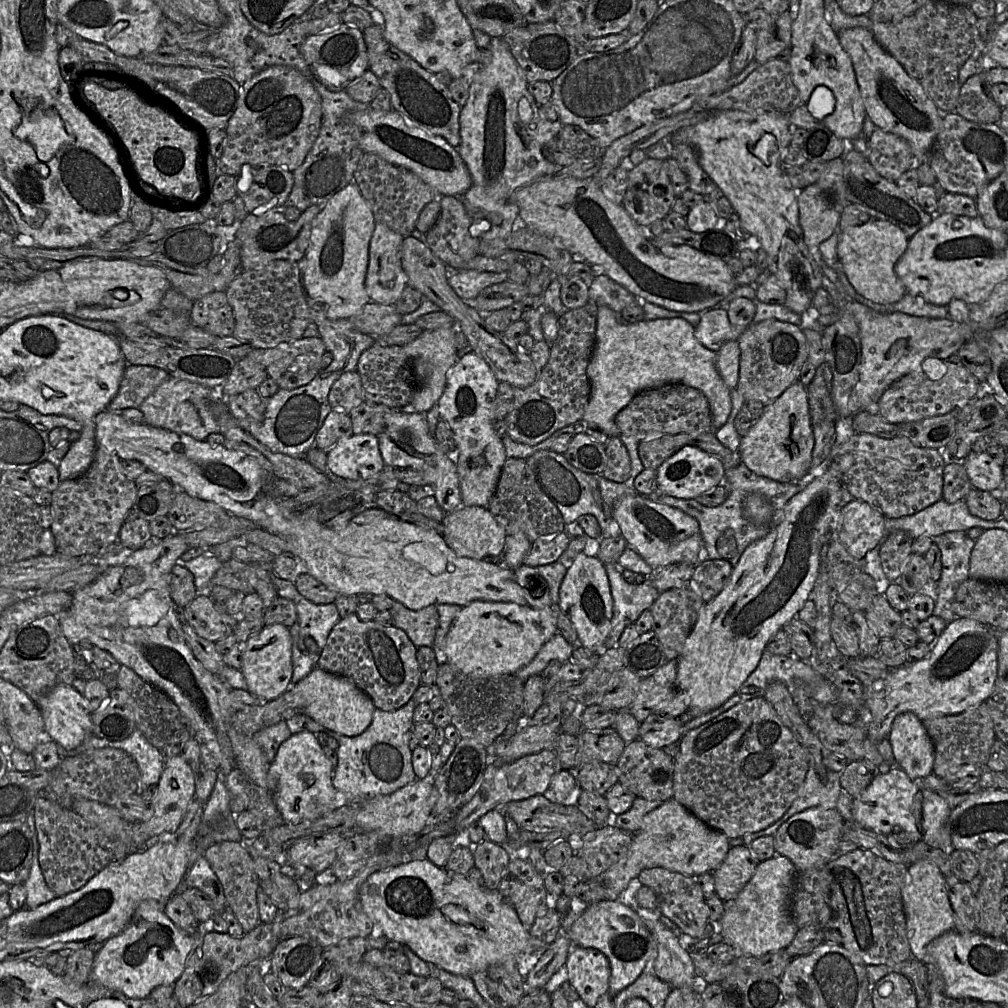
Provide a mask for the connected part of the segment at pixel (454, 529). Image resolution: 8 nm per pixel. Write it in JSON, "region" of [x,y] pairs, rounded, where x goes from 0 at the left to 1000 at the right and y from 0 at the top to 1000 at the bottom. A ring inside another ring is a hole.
{"region":[[[472,502],[454,503],[438,517],[438,532],[443,541],[455,552],[472,556],[491,553],[498,549],[502,529],[491,517],[483,504]]]}

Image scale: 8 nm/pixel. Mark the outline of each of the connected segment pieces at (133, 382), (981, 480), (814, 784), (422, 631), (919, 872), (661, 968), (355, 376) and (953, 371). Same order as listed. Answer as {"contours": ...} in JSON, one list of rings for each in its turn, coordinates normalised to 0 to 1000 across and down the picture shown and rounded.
{"contours":[[[[126,362],[117,390],[105,405],[117,409],[137,405],[155,385],[170,374],[164,367],[146,362]]],[[[962,448],[956,461],[967,485],[988,490],[995,479],[995,465],[979,449]]],[[[803,754],[802,765],[797,779],[781,806],[768,817],[753,825],[739,827],[737,838],[744,837],[756,829],[768,829],[773,820],[787,809],[807,801],[828,803],[833,789],[833,767],[820,766],[820,775],[816,777],[809,765],[806,754]]],[[[393,596],[386,607],[389,610],[390,621],[400,625],[414,643],[429,643],[436,618],[433,600],[408,605]]],[[[911,853],[900,859],[895,880],[895,896],[899,907],[900,931],[905,949],[919,955],[920,938],[938,925],[947,923],[946,905],[942,897],[938,869],[921,853]]],[[[633,871],[628,872],[612,893],[616,893],[628,901],[646,923],[652,938],[652,946],[649,951],[650,967],[668,980],[688,981],[690,978],[692,979],[694,970],[690,968],[682,938],[654,913],[648,903],[638,901],[632,896],[630,884],[636,878]]],[[[355,368],[339,371],[329,382],[325,397],[331,407],[338,407],[344,411],[357,403],[362,396]]],[[[935,357],[938,370],[931,377],[924,377],[919,369],[912,365],[911,368],[904,368],[885,380],[872,396],[871,411],[885,421],[908,419],[941,410],[967,394],[972,379],[956,362]]]]}

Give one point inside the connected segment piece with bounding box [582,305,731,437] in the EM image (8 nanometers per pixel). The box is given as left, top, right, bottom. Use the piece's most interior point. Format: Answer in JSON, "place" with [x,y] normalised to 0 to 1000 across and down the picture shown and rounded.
{"place":[622,356]}

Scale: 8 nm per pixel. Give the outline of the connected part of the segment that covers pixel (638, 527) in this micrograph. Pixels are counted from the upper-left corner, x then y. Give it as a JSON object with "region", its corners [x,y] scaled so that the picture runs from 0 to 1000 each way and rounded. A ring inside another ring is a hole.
{"region":[[[633,489],[622,490],[615,494],[609,502],[608,514],[616,525],[616,531],[622,540],[629,546],[647,564],[656,563],[670,559],[691,560],[697,552],[697,537],[692,518],[674,505],[655,500],[643,492]]]}

